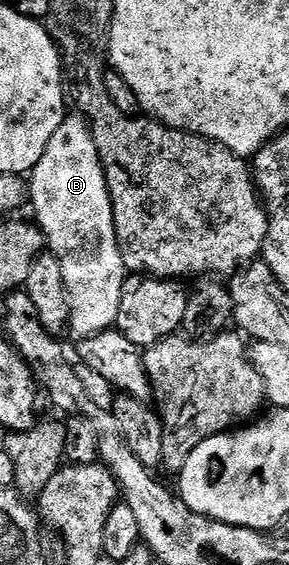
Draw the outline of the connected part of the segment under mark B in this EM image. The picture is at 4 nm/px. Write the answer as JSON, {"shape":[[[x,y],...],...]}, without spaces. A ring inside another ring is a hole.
{"shape":[[[68,115],[60,123],[60,127],[56,127],[56,135],[52,135],[47,143],[40,163],[29,174],[28,201],[31,206],[34,204],[34,213],[38,216],[36,224],[42,230],[49,252],[60,263],[60,271],[64,271],[64,287],[70,300],[69,328],[75,329],[79,333],[77,336],[82,339],[94,337],[105,329],[115,328],[128,270],[116,239],[106,173],[102,169],[102,160],[96,151],[96,143],[85,117]]]}

